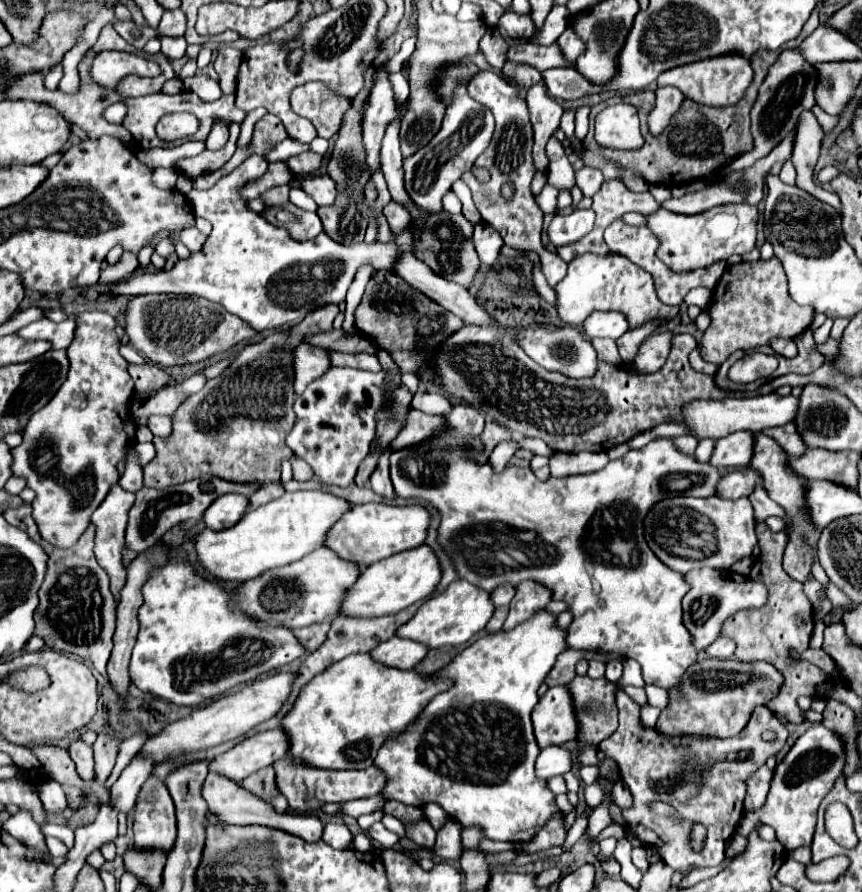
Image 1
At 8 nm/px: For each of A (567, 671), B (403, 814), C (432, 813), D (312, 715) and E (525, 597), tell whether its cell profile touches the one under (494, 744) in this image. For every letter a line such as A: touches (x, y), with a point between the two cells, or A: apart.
A: touches (554, 663)
B: touches (404, 803)
C: touches (439, 805)
D: touches (417, 714)
E: touches (524, 621)

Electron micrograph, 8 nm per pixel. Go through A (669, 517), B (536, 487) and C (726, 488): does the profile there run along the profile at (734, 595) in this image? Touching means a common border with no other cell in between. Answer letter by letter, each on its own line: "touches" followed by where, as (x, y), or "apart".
A: touches (707, 567)
B: touches (682, 614)
C: apart

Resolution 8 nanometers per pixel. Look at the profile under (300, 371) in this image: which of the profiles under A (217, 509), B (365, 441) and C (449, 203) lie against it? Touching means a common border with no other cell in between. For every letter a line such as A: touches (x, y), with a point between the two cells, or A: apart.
A: apart
B: touches (311, 380)
C: apart

